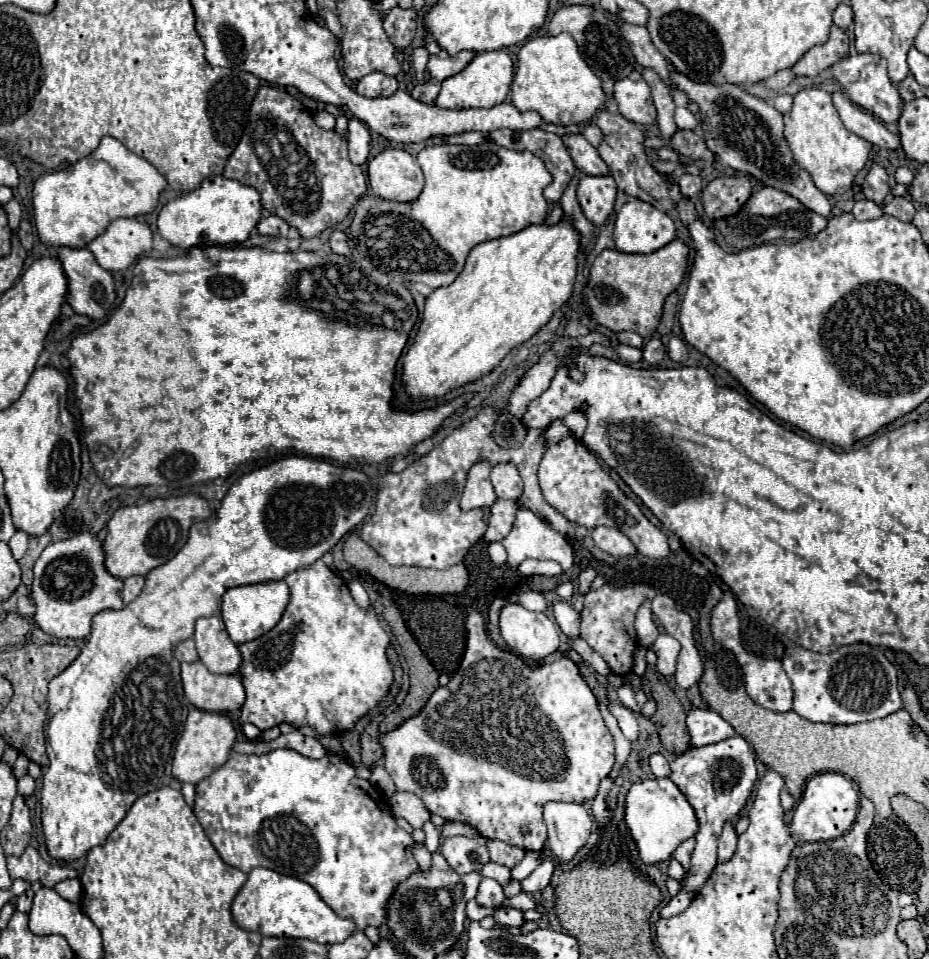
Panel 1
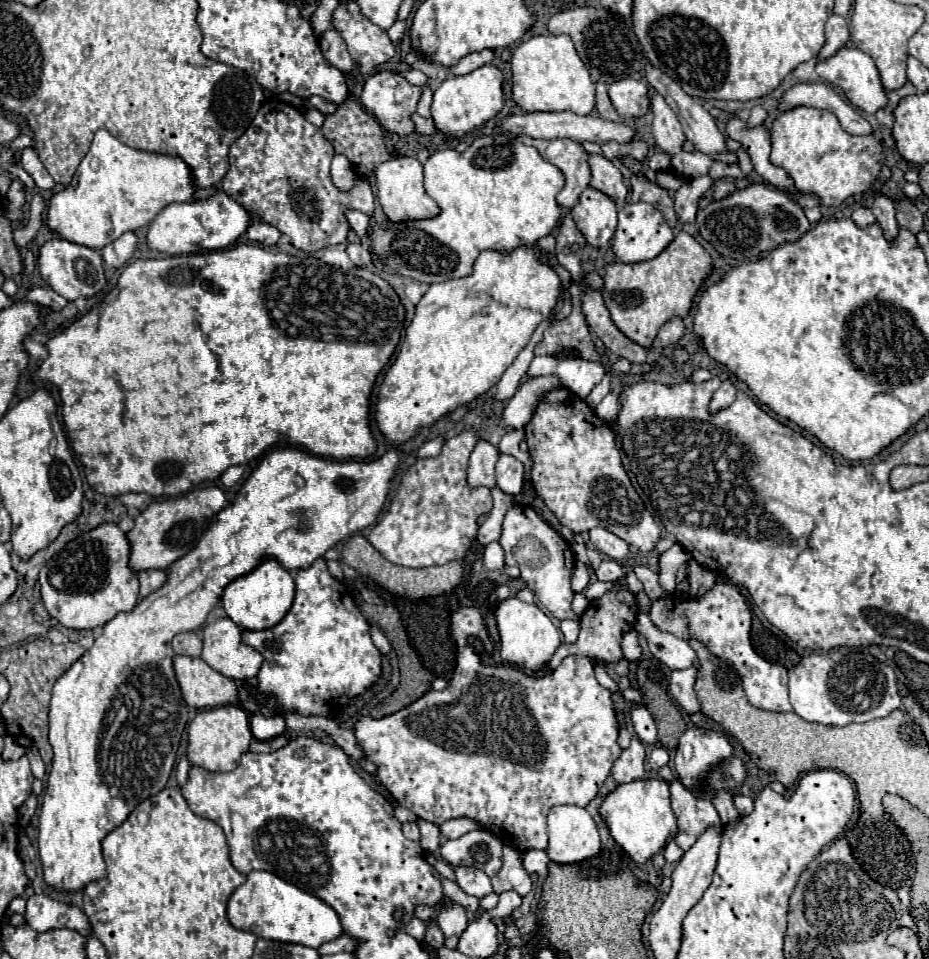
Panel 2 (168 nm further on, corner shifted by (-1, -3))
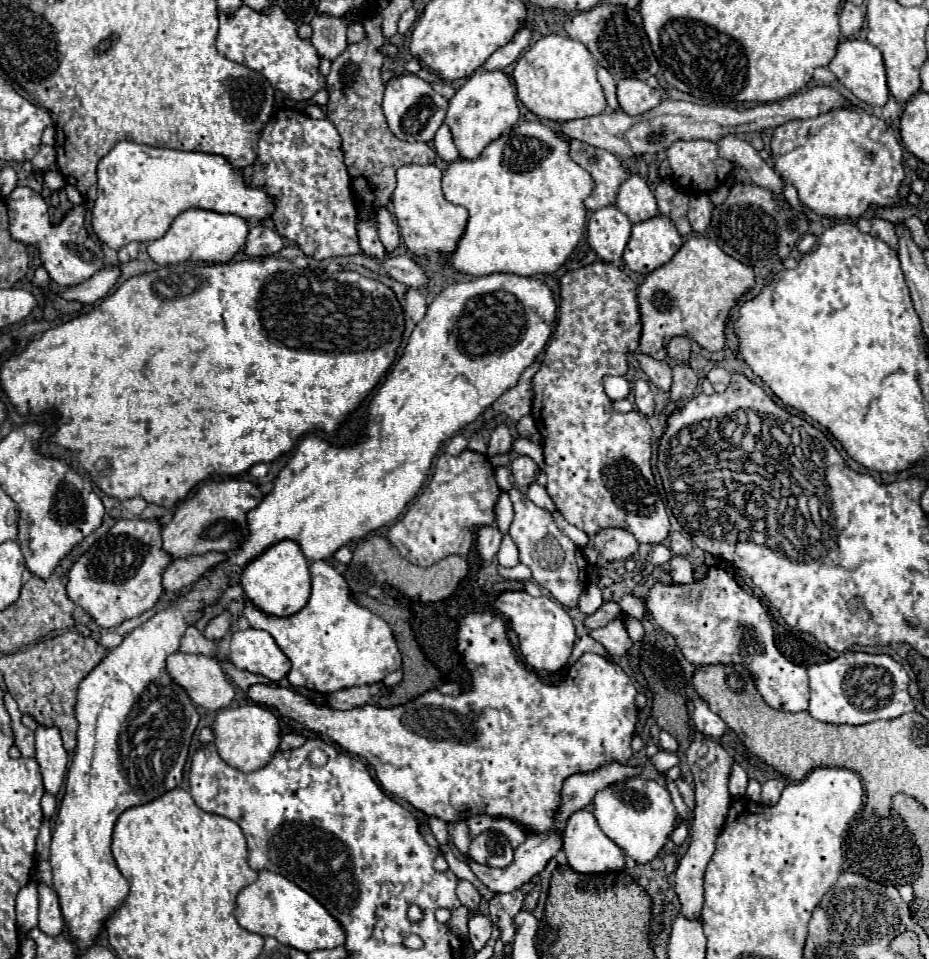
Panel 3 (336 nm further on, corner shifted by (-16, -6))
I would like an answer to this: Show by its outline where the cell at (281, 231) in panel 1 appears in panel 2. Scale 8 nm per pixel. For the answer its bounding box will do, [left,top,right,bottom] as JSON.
[247,221,281,245]

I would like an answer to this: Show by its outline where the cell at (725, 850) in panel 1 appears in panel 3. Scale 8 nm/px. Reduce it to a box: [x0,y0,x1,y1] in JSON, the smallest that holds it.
[728,764,748,798]

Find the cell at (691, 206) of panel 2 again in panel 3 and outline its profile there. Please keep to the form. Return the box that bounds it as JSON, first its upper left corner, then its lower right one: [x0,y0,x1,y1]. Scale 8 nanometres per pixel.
[688,194,714,232]

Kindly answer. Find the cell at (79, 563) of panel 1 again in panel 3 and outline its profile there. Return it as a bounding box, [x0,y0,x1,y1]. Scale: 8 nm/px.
[68,518,172,628]

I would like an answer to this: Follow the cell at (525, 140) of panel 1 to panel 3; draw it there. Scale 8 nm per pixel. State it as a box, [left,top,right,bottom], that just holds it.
[572,142,630,210]

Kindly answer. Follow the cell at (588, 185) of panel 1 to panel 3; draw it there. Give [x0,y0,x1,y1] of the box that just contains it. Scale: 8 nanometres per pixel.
[588,206,632,262]

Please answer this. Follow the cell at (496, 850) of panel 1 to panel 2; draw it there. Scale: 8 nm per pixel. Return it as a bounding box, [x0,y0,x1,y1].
[491,845,531,895]

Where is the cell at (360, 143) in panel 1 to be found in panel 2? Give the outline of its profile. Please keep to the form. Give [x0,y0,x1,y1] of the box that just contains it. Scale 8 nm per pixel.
[309,95,337,113]

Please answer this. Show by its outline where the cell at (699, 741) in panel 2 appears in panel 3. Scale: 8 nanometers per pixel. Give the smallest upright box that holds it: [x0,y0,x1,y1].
[674,738,732,920]

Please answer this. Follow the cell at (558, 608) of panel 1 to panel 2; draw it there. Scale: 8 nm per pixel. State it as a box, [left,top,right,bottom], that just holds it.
[499,505,579,621]

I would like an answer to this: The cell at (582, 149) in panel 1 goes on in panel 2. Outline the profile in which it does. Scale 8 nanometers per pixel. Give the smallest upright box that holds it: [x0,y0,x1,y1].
[589,155,627,203]

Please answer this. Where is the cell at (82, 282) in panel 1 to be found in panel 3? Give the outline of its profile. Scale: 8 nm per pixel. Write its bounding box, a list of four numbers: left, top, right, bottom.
[10,186,104,286]

